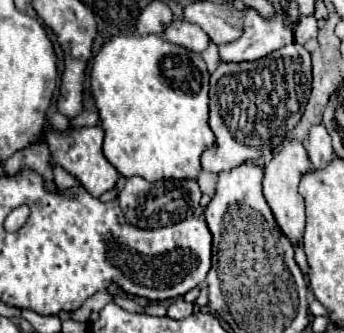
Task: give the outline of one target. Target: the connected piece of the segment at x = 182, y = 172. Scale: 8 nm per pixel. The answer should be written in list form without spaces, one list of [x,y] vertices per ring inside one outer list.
[[[148,34],[148,36],[110,36],[102,48],[98,50],[98,54],[94,56],[94,64],[92,64],[92,72],[90,72],[90,88],[96,100],[96,108],[100,114],[100,124],[106,132],[104,136],[104,156],[108,158],[108,162],[126,178],[130,176],[142,176],[150,182],[160,180],[160,178],[198,178],[200,174],[200,154],[210,148],[214,144],[214,134],[208,126],[208,70],[206,64],[202,60],[200,54],[194,54],[192,50],[186,50],[184,46],[166,42],[162,36],[156,34]]]

